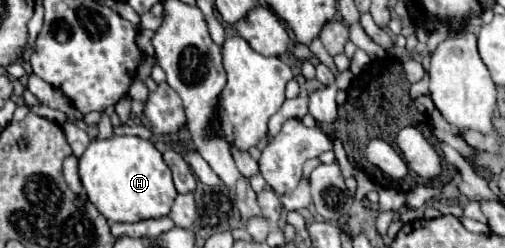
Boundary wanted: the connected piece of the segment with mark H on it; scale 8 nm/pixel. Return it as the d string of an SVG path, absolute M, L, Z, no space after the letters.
M114 135L104 141L94 139L80 157L78 169L88 201L94 203L110 223L136 223L166 217L178 195L162 153L148 139L132 135Z

